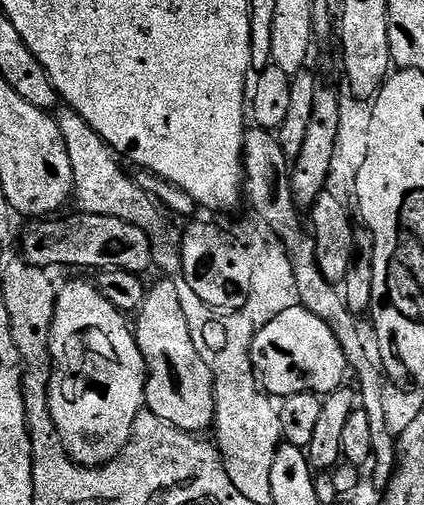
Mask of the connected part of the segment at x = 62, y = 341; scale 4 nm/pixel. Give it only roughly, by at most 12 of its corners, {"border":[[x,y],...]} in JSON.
{"border":[[96,283],[57,293],[49,413],[82,468],[117,459],[145,359]]}

